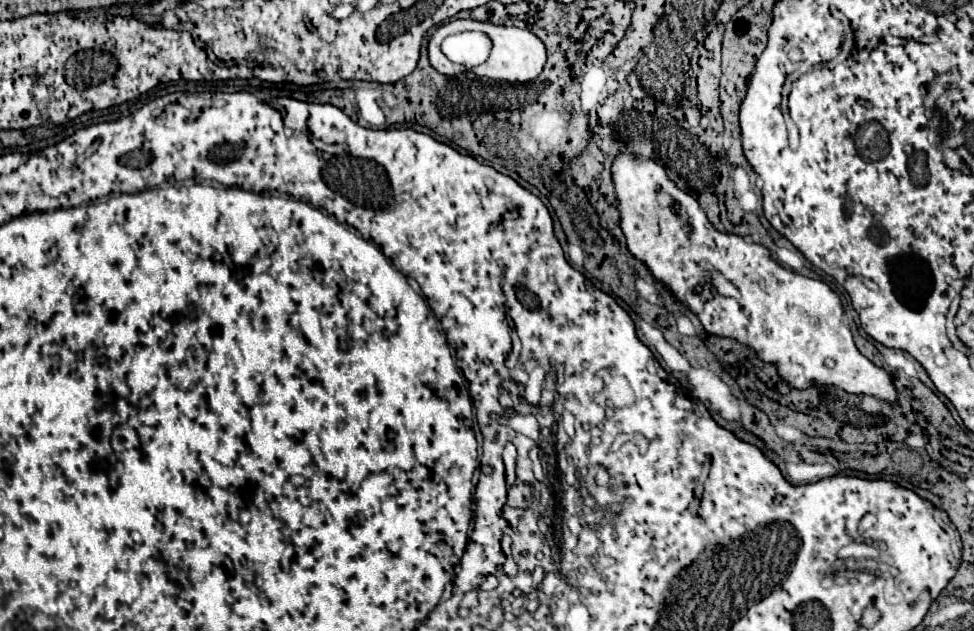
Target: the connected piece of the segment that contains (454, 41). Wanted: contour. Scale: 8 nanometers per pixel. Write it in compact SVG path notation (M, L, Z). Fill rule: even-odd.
M461 32L447 36L441 44L445 56L457 64L465 64L467 68L477 66L487 60L491 48L491 40L481 32Z

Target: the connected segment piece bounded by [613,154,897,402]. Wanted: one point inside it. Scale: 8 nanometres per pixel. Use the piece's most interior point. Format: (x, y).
(793, 321)

